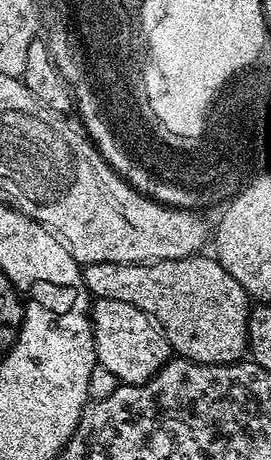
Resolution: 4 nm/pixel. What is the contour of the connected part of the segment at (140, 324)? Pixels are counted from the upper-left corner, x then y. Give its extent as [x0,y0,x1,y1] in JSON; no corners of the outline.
[91,299,171,384]

